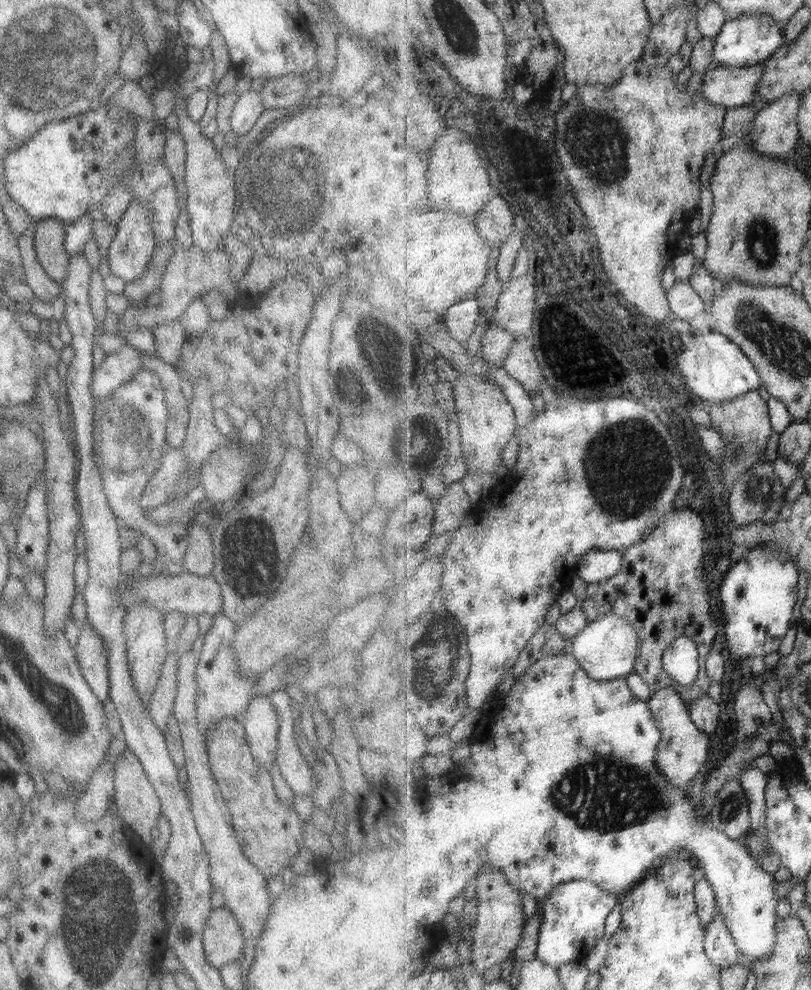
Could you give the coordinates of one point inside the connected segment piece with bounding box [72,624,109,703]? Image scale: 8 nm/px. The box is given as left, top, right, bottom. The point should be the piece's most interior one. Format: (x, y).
(89, 652)

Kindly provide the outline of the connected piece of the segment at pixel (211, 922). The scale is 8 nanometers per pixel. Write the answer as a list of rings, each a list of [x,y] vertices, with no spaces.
[[[225,907],[211,909],[202,929],[203,953],[211,966],[218,969],[225,963],[241,961],[244,939],[229,910]]]

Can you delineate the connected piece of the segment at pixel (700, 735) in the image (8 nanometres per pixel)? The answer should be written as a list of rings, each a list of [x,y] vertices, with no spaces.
[[[678,687],[663,688],[647,700],[654,711],[658,727],[662,730],[662,741],[658,744],[658,769],[666,776],[666,780],[679,791],[689,791],[691,780],[701,772],[709,758],[711,740],[705,730],[701,730],[691,718],[689,706],[685,698],[678,693]]]

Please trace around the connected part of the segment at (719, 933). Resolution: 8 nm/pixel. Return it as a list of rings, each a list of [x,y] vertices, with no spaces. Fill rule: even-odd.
[[[720,912],[716,919],[706,927],[706,953],[711,960],[721,968],[729,968],[732,964],[737,964],[739,960],[738,944],[727,929],[726,918]]]

